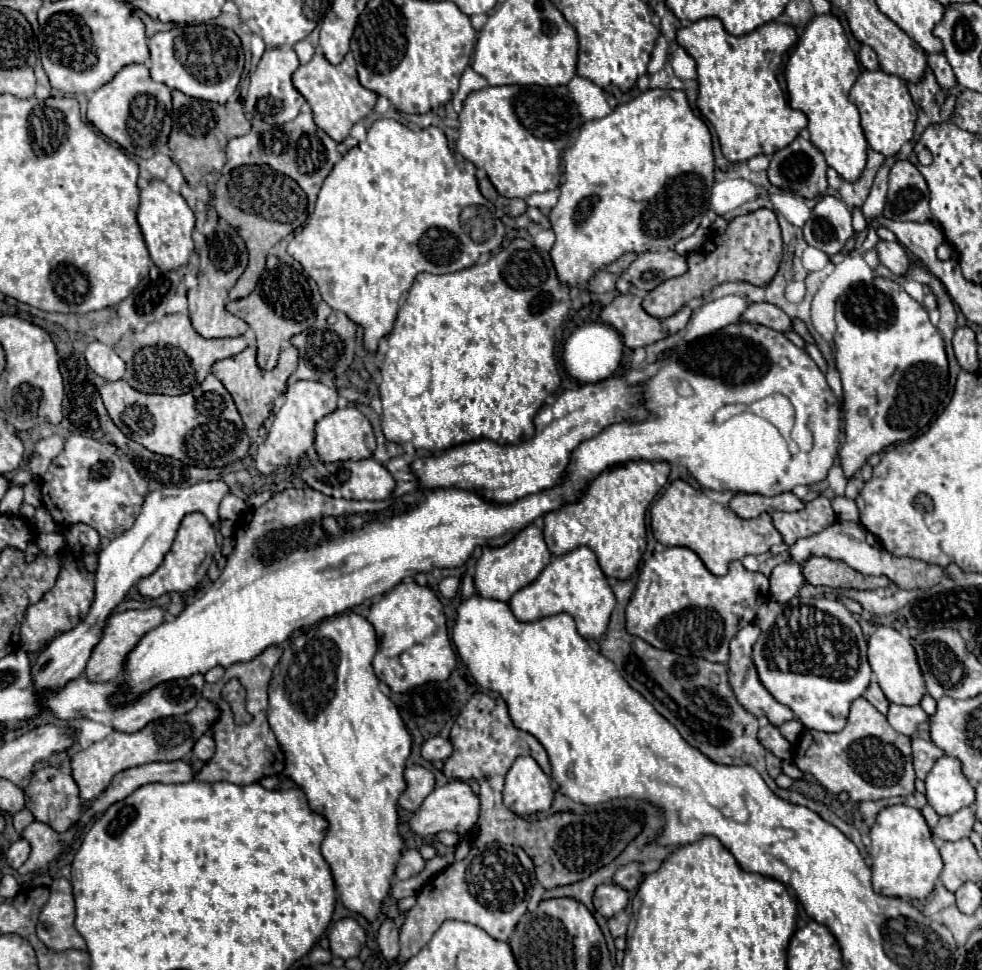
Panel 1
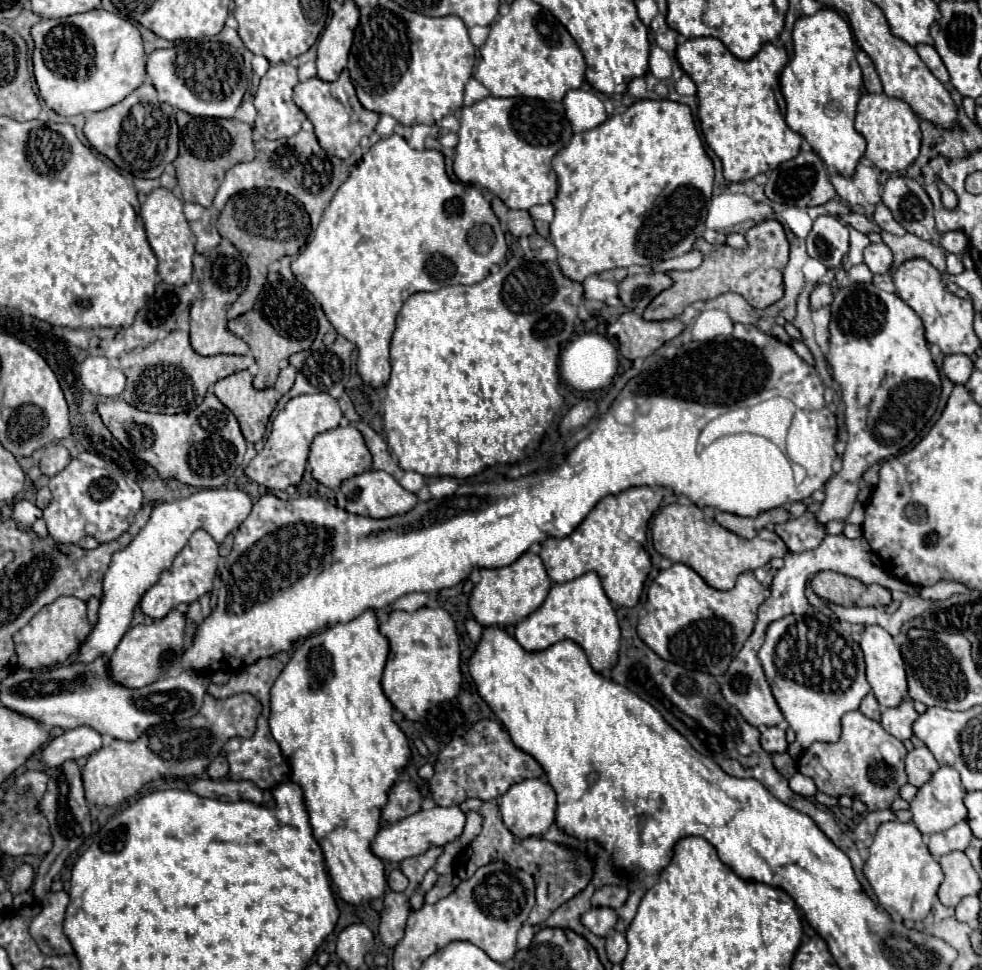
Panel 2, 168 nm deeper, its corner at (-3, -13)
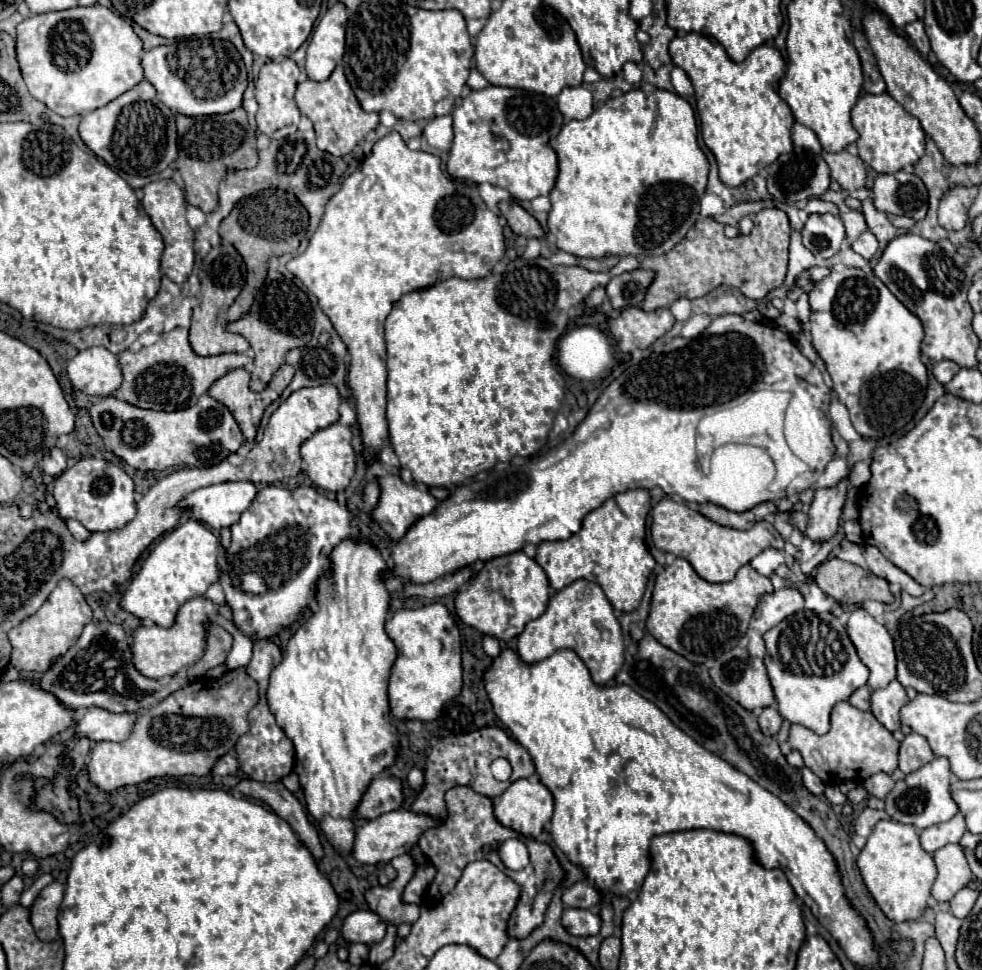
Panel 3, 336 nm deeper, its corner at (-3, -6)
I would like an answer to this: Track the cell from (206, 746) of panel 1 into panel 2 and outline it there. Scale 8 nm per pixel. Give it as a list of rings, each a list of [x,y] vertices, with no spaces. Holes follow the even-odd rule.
[[[223,755],[215,757],[213,763],[211,763],[209,769],[207,769],[207,775],[209,775],[211,779],[225,779],[227,773],[229,773],[229,763],[227,763],[227,759],[225,759]]]

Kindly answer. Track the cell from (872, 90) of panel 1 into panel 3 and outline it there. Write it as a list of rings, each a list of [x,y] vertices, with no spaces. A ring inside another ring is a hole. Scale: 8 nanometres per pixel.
[[[863,94],[851,110],[853,126],[859,132],[857,148],[865,164],[879,174],[893,174],[907,164],[915,164],[925,154],[925,132],[915,116],[911,116],[895,98],[885,94]]]

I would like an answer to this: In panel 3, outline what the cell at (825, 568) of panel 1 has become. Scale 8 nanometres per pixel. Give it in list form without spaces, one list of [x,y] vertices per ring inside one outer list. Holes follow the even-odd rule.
[[[839,558],[825,560],[815,570],[813,580],[827,596],[841,604],[857,604],[865,600],[879,600],[887,604],[893,602],[889,584],[883,578],[877,578],[873,572]]]

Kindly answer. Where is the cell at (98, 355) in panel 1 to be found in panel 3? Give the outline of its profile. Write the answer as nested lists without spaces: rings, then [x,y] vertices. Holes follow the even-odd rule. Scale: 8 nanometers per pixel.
[[[99,346],[81,350],[75,358],[71,358],[67,364],[67,374],[75,390],[97,396],[117,392],[123,380],[117,356]]]

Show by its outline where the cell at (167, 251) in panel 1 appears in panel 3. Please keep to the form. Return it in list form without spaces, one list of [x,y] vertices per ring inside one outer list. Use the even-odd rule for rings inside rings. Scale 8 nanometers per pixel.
[[[155,180],[155,182],[147,184],[143,188],[143,192],[145,192],[145,196],[141,200],[143,210],[149,214],[153,226],[157,228],[157,232],[161,234],[161,238],[165,242],[165,252],[161,256],[161,272],[169,280],[173,280],[177,284],[183,284],[189,278],[189,274],[193,270],[193,260],[195,260],[195,254],[193,254],[195,232],[185,220],[185,196],[183,196],[183,190],[177,188],[177,184],[173,180]]]

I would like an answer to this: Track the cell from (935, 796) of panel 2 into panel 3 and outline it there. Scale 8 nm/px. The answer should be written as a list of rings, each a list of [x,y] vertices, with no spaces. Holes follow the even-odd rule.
[[[933,758],[929,764],[921,766],[917,772],[905,776],[905,780],[897,782],[891,794],[885,798],[885,812],[901,824],[913,824],[917,830],[929,828],[933,824],[941,824],[951,820],[959,810],[949,794],[953,772],[949,770],[947,758]]]

